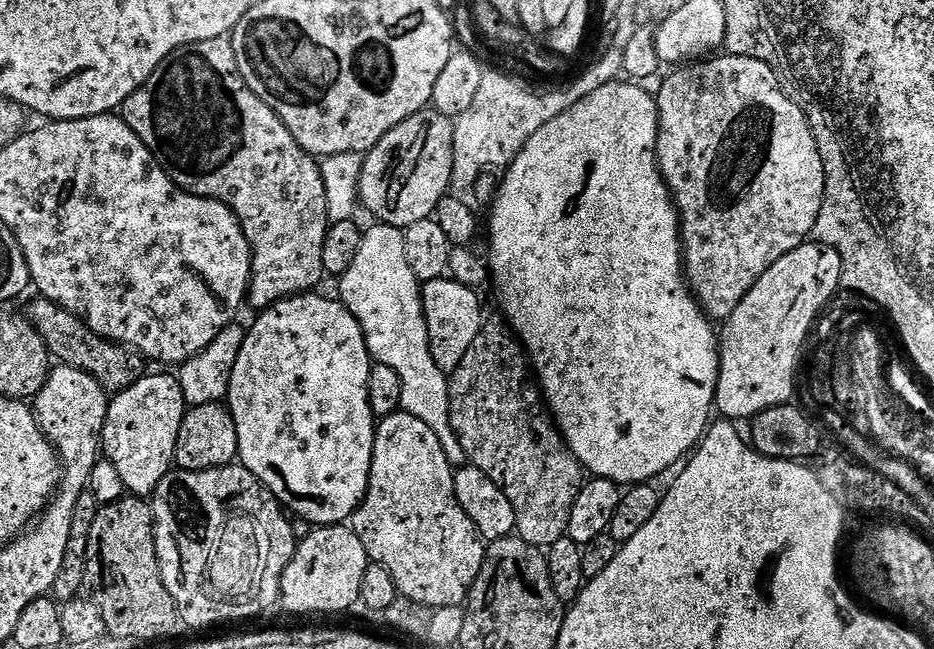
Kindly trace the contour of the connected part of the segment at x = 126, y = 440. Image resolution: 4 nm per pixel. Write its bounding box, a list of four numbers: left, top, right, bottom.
[102,375,186,497]

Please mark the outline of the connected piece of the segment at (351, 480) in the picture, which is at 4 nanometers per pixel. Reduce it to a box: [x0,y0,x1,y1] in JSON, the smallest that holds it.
[226,294,378,526]

